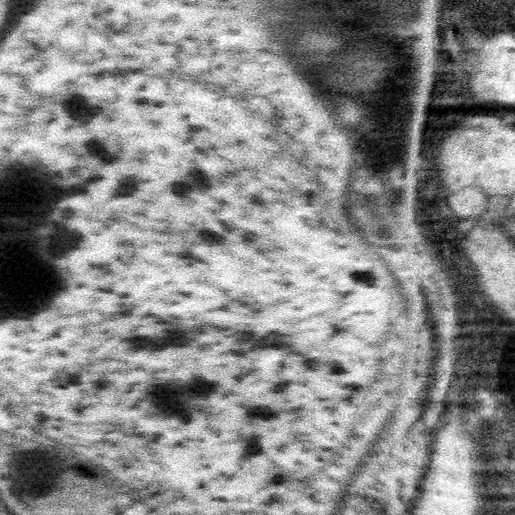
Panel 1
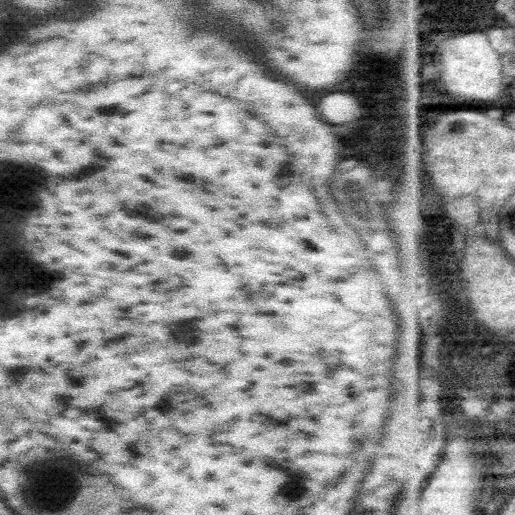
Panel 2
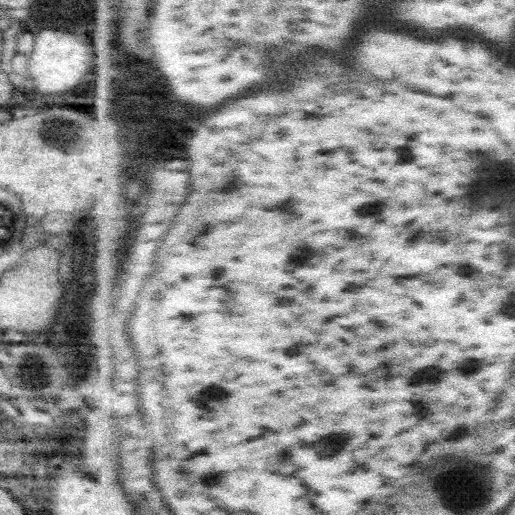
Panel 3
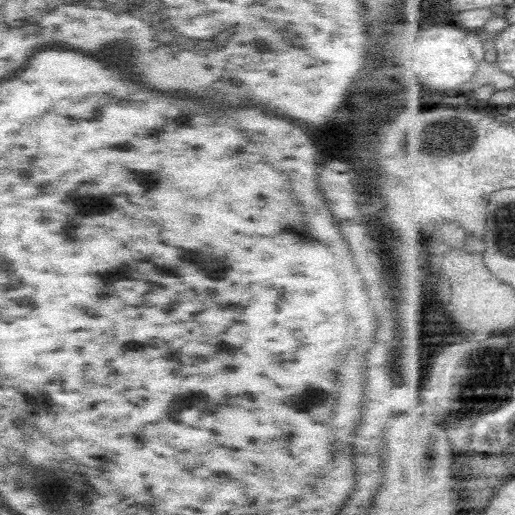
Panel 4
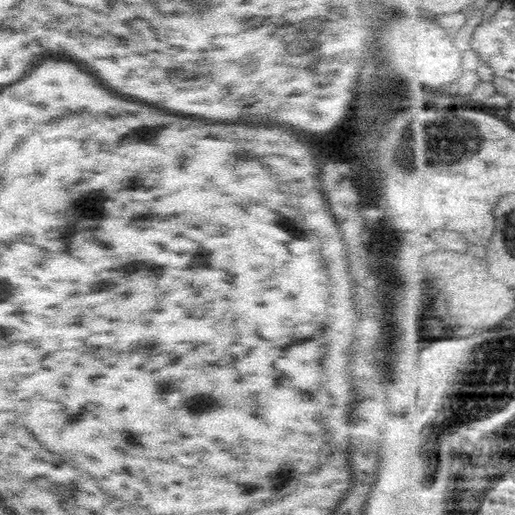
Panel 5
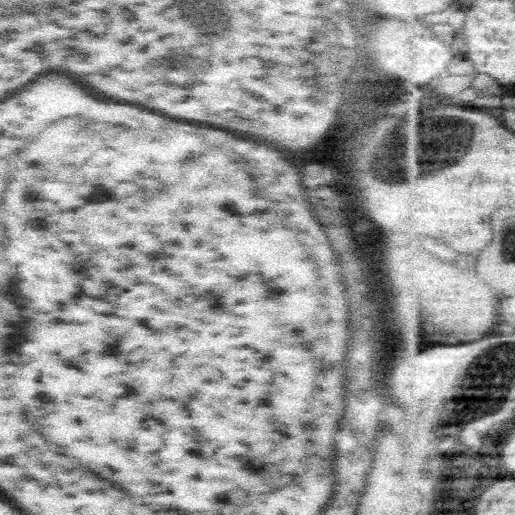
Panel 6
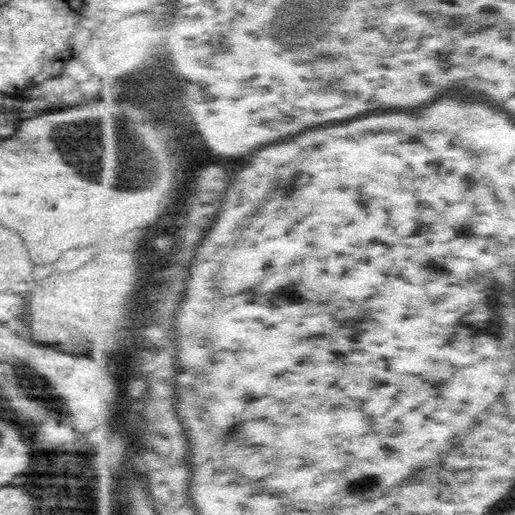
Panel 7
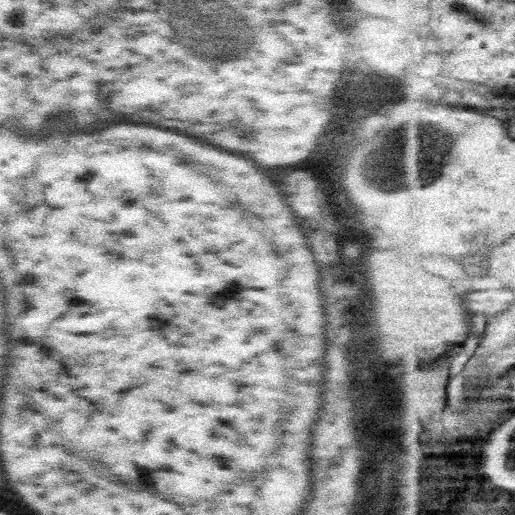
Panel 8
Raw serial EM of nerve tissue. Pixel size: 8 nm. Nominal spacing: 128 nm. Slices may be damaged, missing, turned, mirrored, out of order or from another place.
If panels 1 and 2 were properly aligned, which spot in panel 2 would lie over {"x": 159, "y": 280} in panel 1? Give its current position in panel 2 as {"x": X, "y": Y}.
{"x": 160, "y": 276}

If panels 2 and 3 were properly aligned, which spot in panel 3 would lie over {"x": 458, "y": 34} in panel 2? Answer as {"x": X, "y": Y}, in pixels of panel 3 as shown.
{"x": 56, "y": 34}

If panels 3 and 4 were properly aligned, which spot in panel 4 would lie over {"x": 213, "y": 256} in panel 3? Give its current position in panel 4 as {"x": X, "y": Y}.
{"x": 301, "y": 256}

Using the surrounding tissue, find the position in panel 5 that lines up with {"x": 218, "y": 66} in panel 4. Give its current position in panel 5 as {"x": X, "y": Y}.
{"x": 220, "y": 74}

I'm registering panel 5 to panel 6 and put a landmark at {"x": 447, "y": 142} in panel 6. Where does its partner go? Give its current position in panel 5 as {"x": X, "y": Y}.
{"x": 453, "y": 143}

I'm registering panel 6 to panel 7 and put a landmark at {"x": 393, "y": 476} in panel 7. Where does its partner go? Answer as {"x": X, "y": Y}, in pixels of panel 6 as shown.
{"x": 122, "y": 476}

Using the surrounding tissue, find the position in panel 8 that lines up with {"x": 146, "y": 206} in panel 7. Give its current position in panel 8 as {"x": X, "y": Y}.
{"x": 373, "y": 204}

